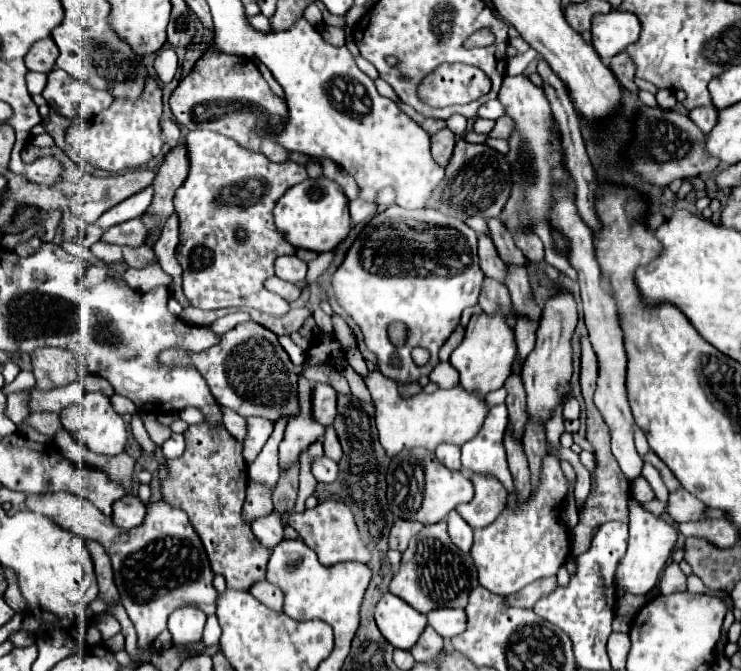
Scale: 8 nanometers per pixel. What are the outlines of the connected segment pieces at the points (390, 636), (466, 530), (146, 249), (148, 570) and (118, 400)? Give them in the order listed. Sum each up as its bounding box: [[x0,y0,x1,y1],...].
[[374,592,426,650],[446,510,472,552],[122,244,158,268],[24,492,218,652],[110,394,136,416]]

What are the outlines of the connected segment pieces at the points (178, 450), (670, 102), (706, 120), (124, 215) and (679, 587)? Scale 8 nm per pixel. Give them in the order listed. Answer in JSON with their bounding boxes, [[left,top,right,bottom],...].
[[162,434,184,458],[656,90,678,110],[690,106,718,134],[96,188,154,230],[660,562,686,594]]

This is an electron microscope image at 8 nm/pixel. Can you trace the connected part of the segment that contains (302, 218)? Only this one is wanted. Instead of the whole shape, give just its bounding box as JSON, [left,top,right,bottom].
[274,178,350,252]

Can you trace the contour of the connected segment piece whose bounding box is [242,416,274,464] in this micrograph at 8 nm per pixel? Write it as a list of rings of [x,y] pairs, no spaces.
[[[250,416],[250,418],[246,418],[246,428],[248,428],[248,434],[246,434],[246,440],[244,440],[244,452],[242,454],[244,454],[244,460],[250,464],[260,454],[268,436],[272,434],[274,422],[266,420],[266,418]]]

